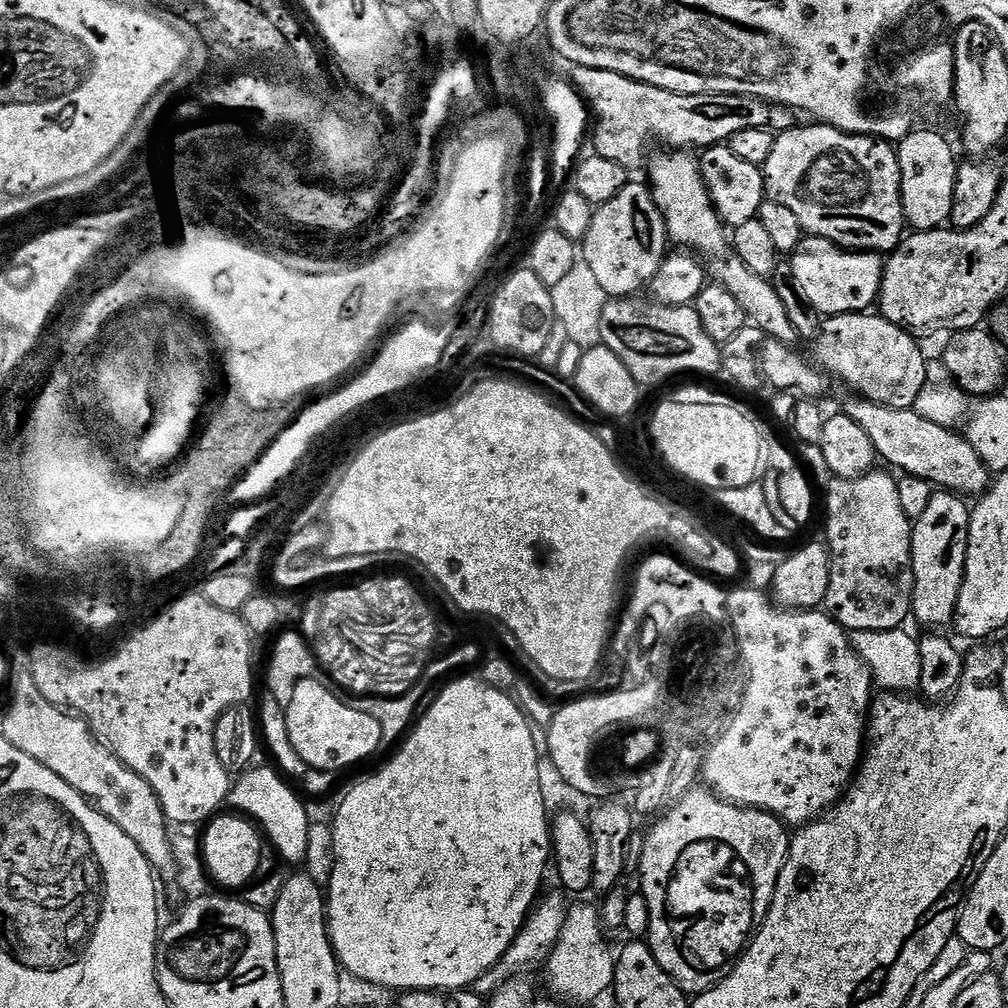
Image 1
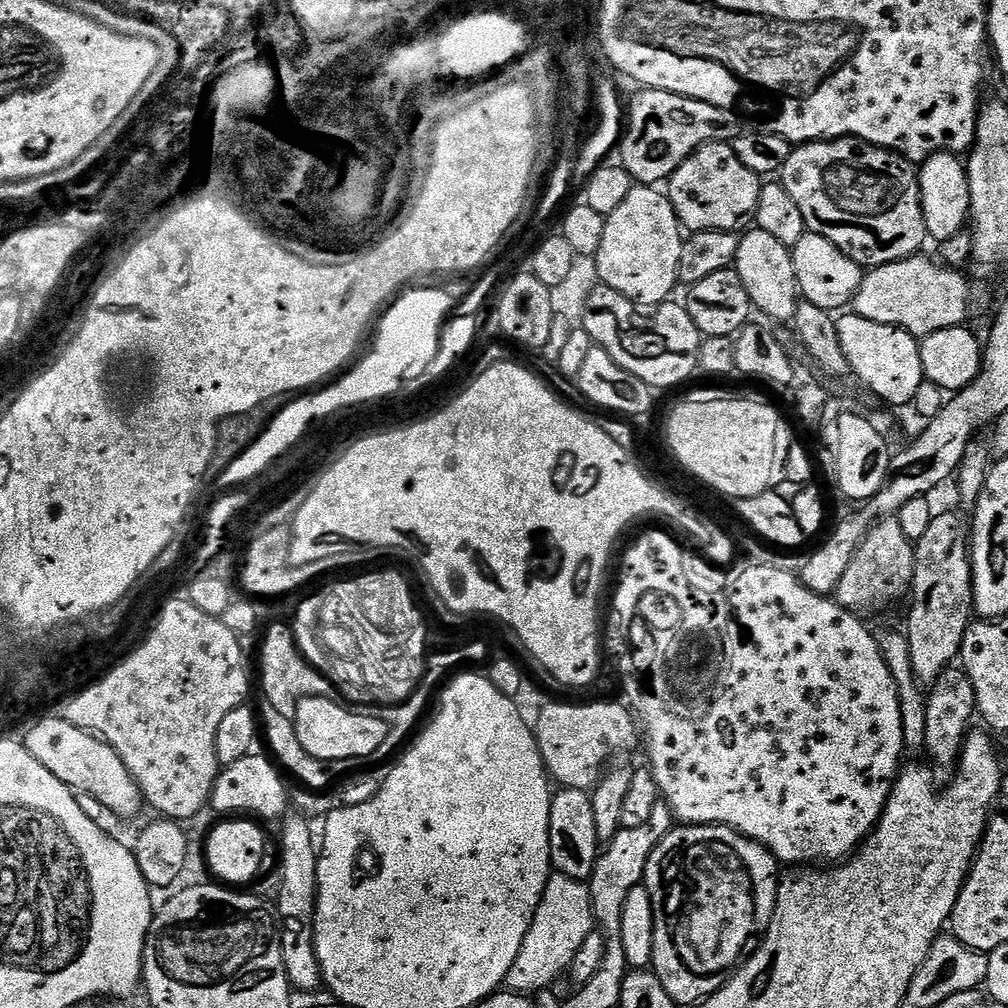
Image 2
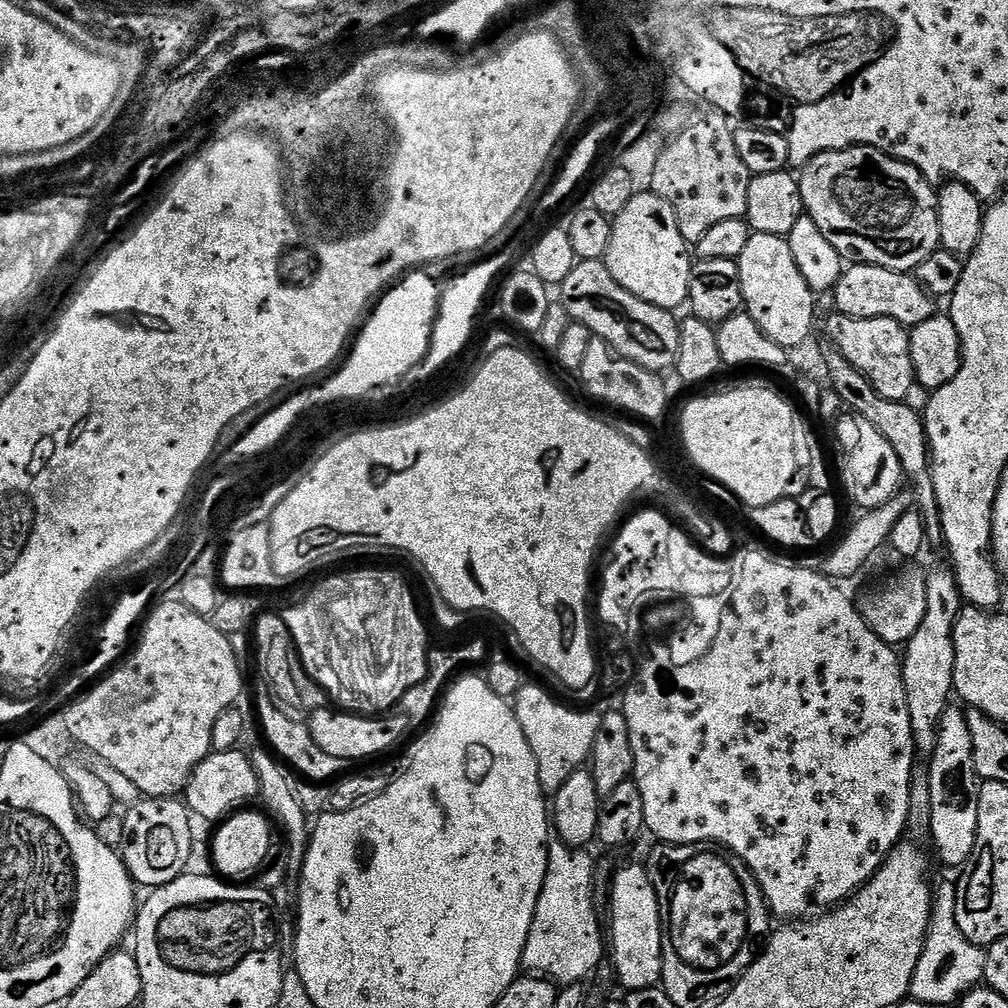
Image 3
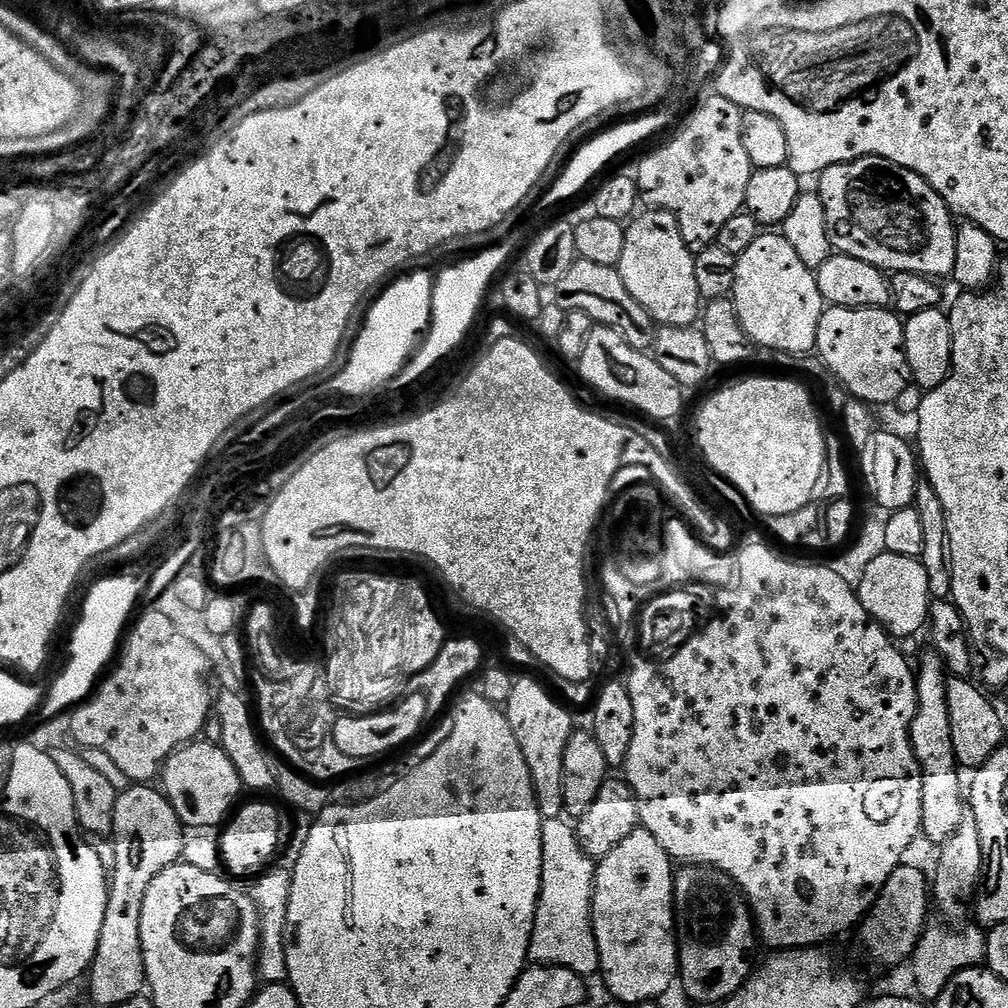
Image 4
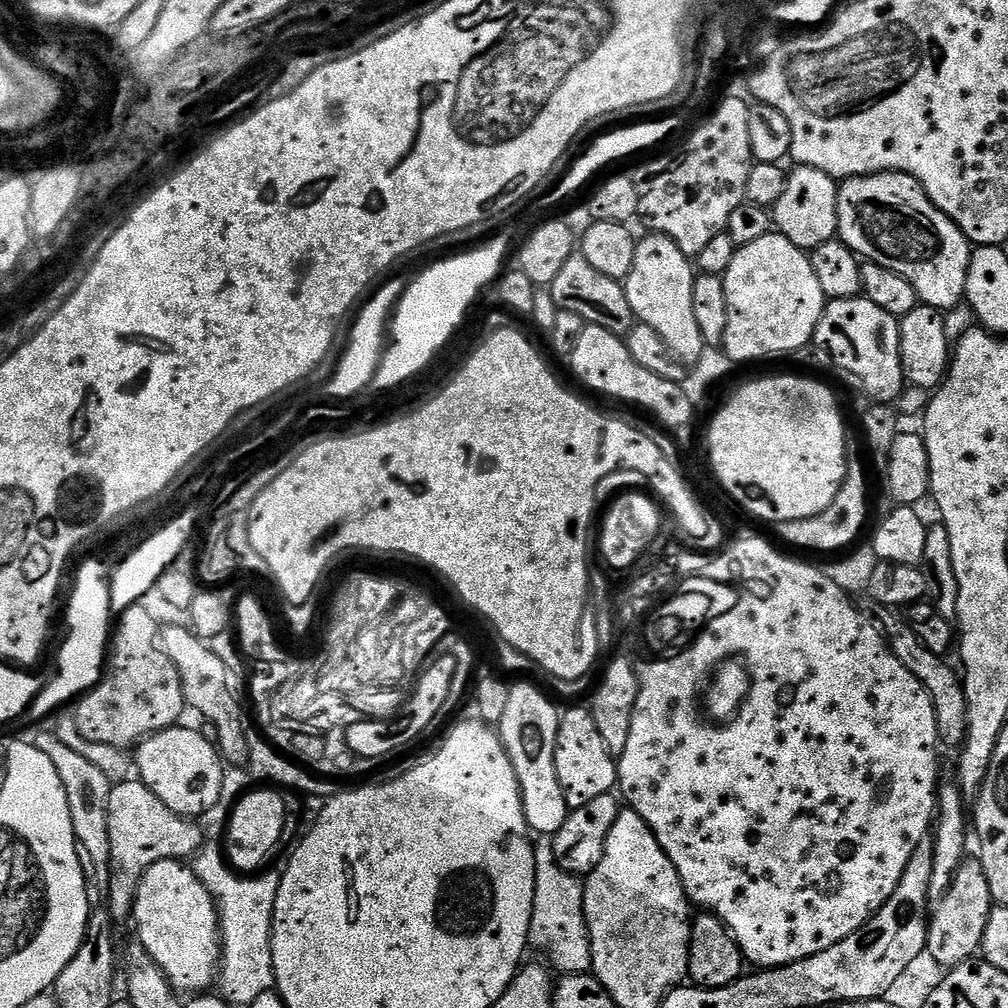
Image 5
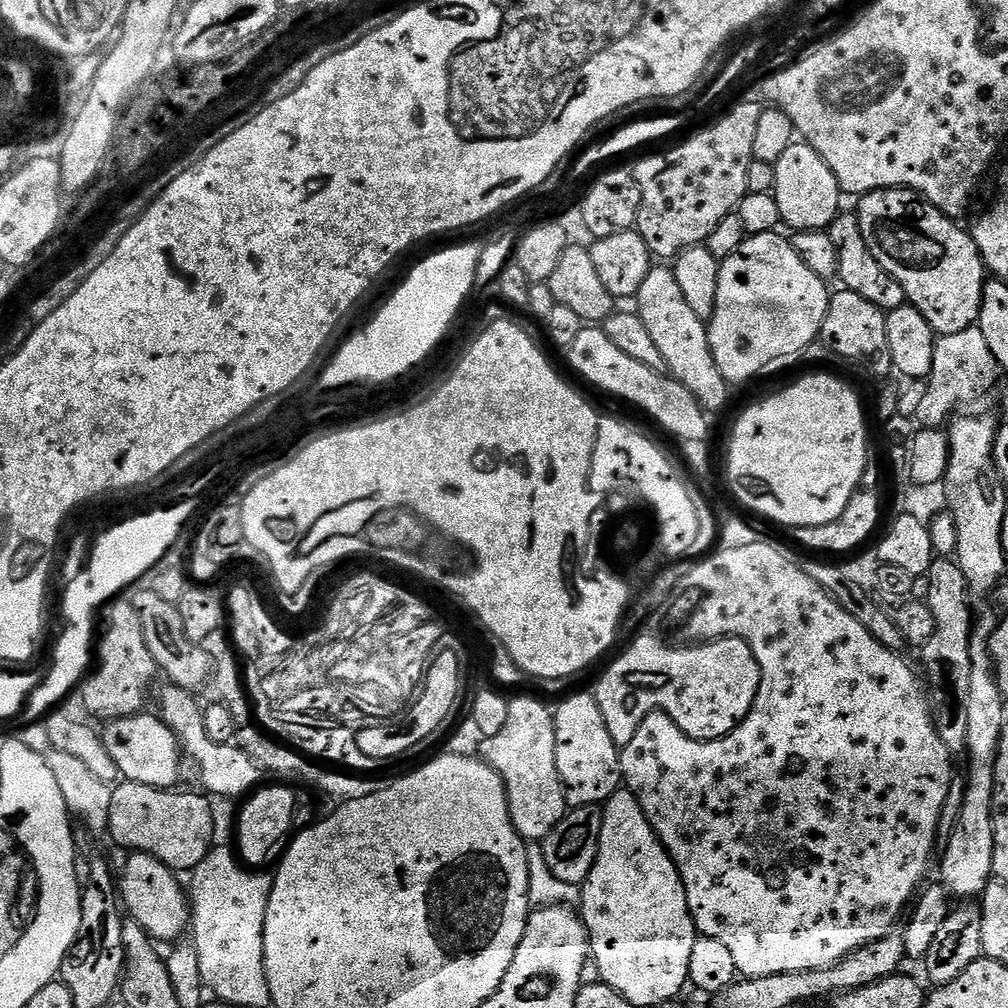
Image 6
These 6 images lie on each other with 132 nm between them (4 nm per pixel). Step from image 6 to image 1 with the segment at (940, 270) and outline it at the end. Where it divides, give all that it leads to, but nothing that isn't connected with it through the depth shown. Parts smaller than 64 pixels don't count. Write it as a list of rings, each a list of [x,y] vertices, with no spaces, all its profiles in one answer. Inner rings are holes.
[[[819,122],[813,125],[813,128],[797,126],[777,135],[774,150],[770,150],[770,158],[762,165],[767,199],[789,208],[798,222],[802,222],[808,236],[821,236],[845,250],[891,254],[906,235],[902,174],[896,148],[889,141],[874,136],[840,132]]]

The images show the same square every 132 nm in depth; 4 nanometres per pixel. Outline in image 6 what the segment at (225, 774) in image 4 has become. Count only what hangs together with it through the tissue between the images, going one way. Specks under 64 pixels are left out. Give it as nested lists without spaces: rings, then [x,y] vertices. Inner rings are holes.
[[[159,715],[124,716],[103,725],[103,743],[114,760],[121,777],[129,784],[175,789],[180,780],[182,749],[175,734],[164,724]]]

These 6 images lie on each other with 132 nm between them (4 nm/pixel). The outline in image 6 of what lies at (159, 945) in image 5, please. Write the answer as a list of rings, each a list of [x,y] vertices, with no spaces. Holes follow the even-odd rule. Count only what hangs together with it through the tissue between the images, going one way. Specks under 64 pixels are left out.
[[[132,852],[129,857],[124,873],[118,876],[118,891],[127,915],[135,919],[153,941],[179,941],[190,928],[190,900],[185,885],[183,888],[176,881],[175,874],[161,857],[147,856],[144,852]]]

